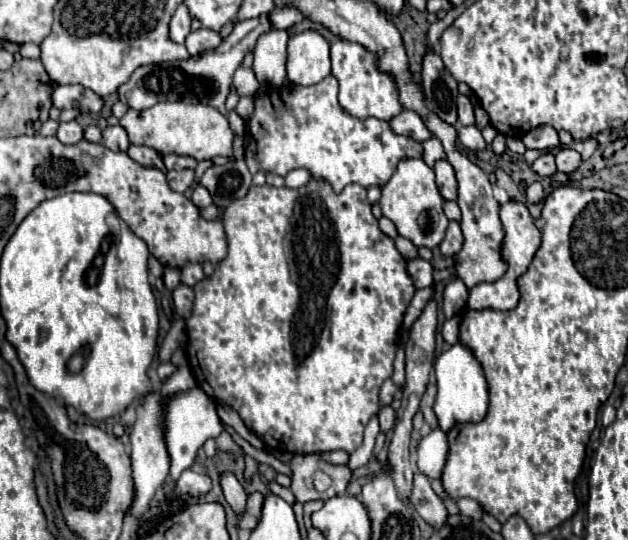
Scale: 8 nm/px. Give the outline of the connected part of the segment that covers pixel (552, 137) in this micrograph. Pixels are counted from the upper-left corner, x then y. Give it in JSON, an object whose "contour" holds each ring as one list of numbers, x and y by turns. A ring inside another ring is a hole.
{"contour":[[539,125,531,129,529,133,523,135,523,143,527,149,539,149,539,151,551,151,561,145,557,131,551,125]]}

